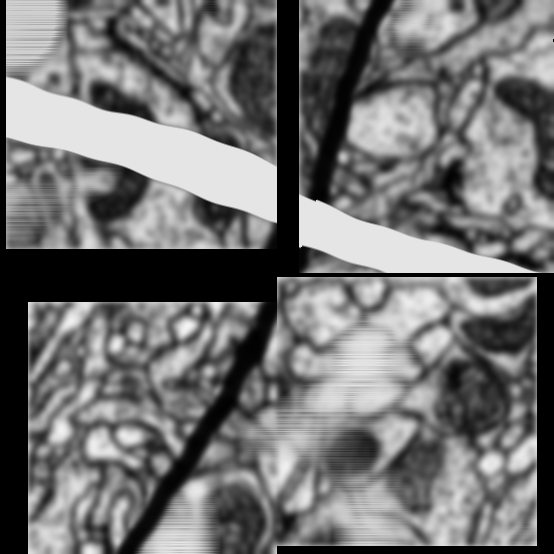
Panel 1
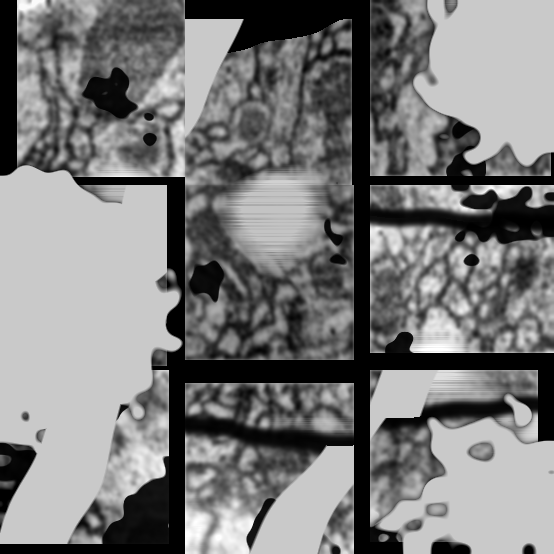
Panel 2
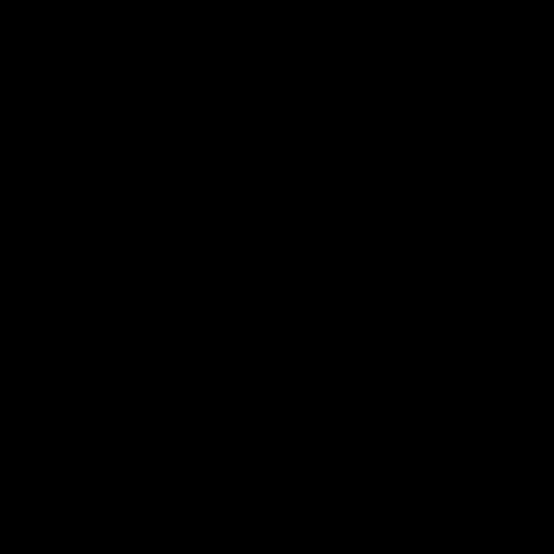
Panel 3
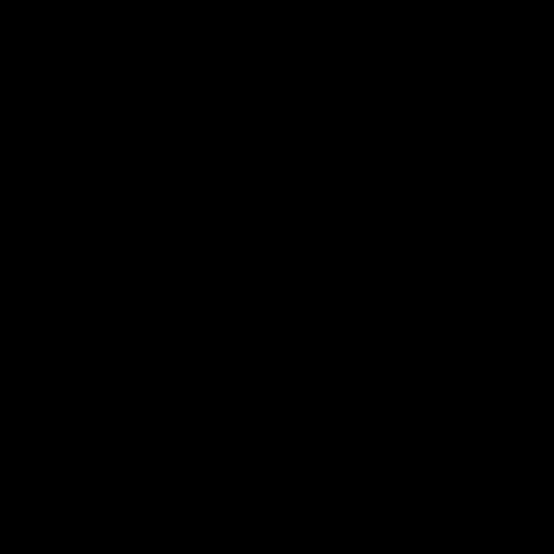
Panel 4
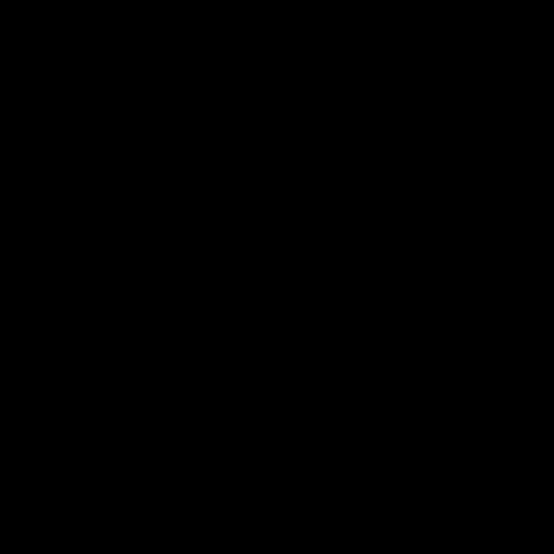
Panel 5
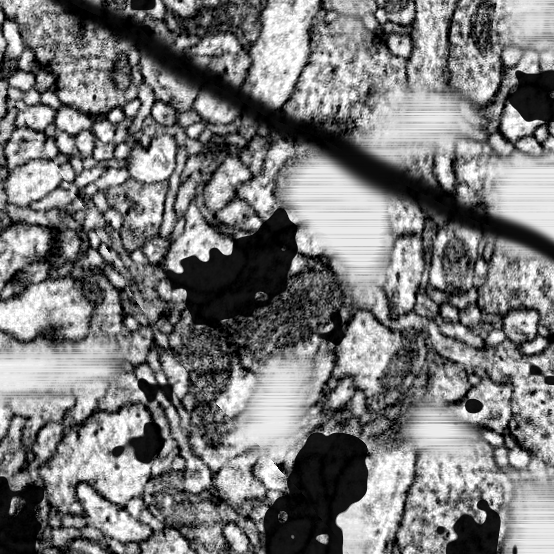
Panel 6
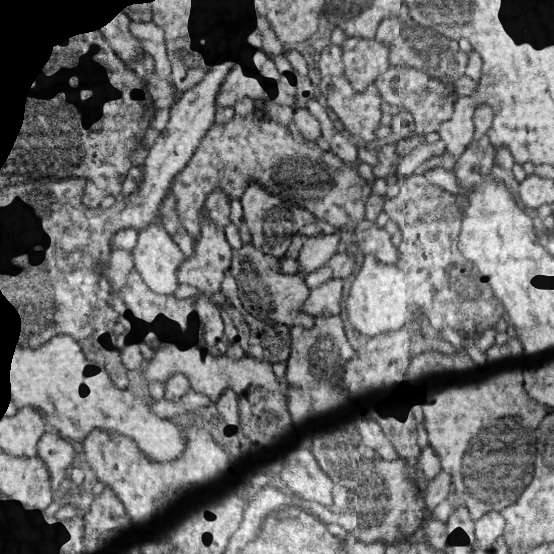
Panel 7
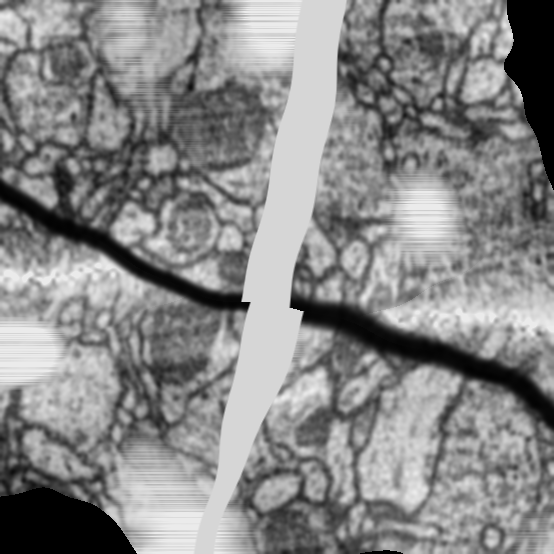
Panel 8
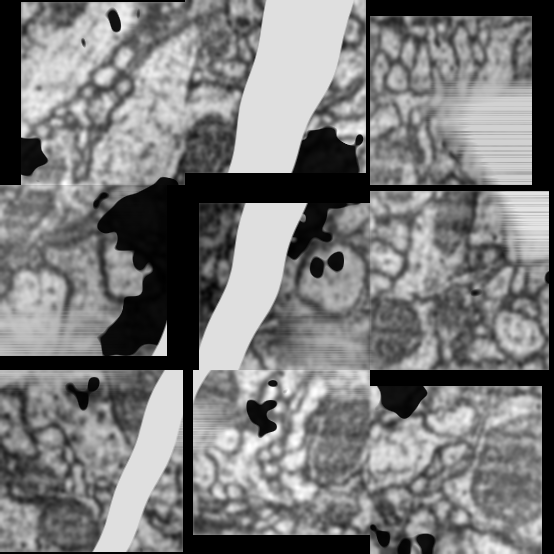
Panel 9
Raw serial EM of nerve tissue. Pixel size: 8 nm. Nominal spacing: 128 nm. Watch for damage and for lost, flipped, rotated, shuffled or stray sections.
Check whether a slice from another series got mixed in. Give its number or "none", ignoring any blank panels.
1

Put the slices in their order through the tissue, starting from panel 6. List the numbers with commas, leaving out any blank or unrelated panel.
6, 8, 2, 7, 9

